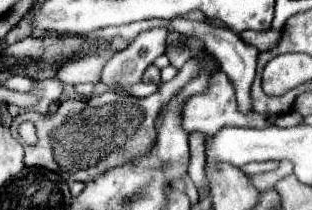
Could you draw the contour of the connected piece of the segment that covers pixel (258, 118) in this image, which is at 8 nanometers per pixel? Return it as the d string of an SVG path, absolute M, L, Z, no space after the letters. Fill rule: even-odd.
M219 70L217 74L211 76L211 84L209 90L205 94L197 94L193 98L189 98L183 108L181 108L181 128L185 132L193 132L199 130L205 136L213 136L215 132L219 132L223 126L249 126L249 128L265 128L271 126L275 120L275 116L267 116L267 114L257 114L253 112L251 116L243 116L237 110L237 102L235 102L235 90L231 86L231 82L227 80L227 76Z

